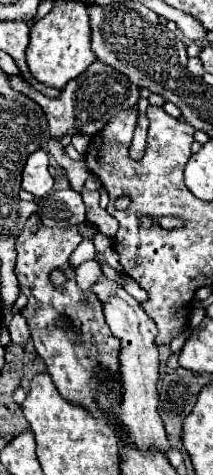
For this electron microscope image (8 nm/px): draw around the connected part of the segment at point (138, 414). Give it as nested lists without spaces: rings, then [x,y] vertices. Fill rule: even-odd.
[[[102,278],[92,286],[92,292],[98,294],[98,298],[104,302],[104,316],[106,324],[110,326],[112,334],[122,340],[120,348],[120,364],[122,364],[122,388],[124,388],[124,398],[122,398],[122,410],[120,410],[120,420],[122,424],[132,432],[132,440],[136,448],[146,454],[148,450],[156,448],[158,452],[168,452],[170,444],[166,438],[164,422],[158,414],[158,344],[154,342],[158,330],[154,326],[154,320],[144,314],[142,306],[138,304],[136,298],[132,298],[126,290],[118,288],[112,280]]]

